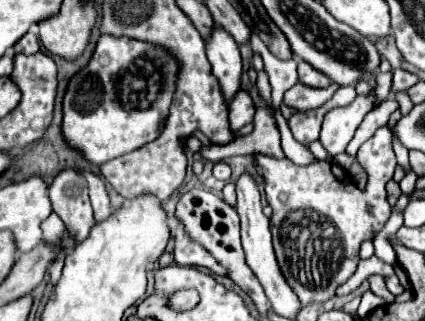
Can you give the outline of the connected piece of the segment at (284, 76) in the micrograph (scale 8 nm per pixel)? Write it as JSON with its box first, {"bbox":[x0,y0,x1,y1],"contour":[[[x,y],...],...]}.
{"bbox":[250,33,298,110],"contour":[[[253,33],[250,42],[252,50],[258,52],[264,60],[264,72],[270,78],[270,86],[272,86],[272,100],[274,100],[274,108],[278,110],[278,102],[282,100],[284,92],[288,88],[292,88],[298,78],[296,78],[296,60],[278,60],[276,56],[272,56],[266,48],[266,44],[260,40],[257,34]]]}

